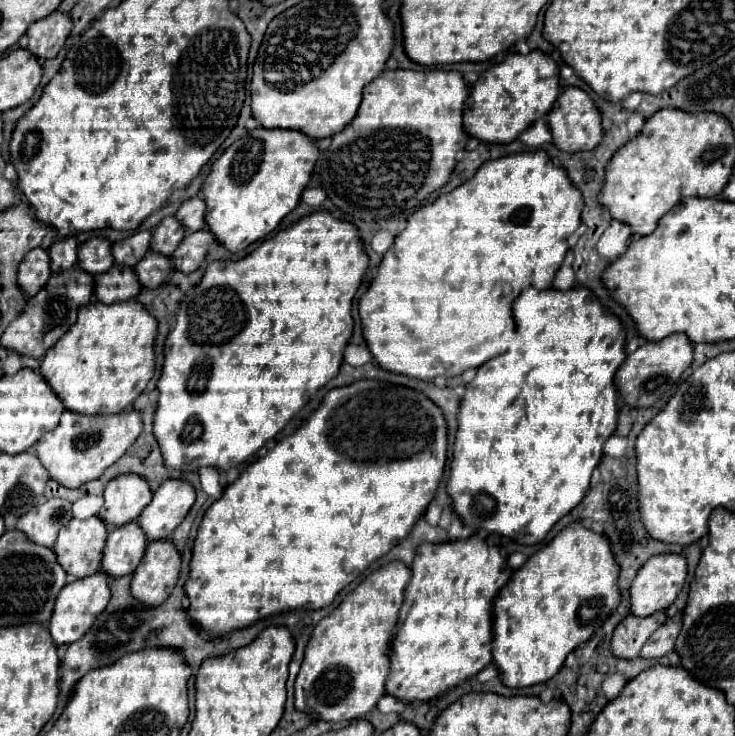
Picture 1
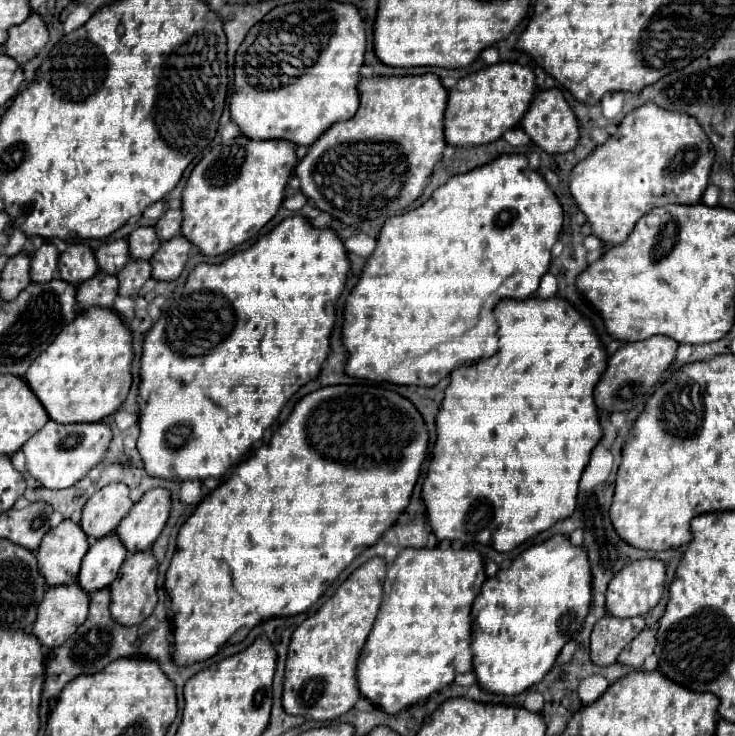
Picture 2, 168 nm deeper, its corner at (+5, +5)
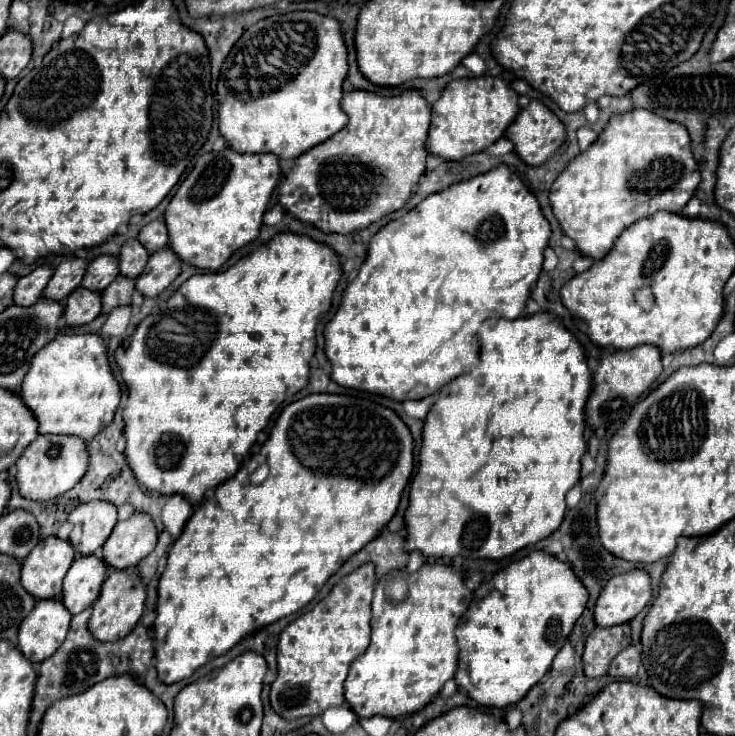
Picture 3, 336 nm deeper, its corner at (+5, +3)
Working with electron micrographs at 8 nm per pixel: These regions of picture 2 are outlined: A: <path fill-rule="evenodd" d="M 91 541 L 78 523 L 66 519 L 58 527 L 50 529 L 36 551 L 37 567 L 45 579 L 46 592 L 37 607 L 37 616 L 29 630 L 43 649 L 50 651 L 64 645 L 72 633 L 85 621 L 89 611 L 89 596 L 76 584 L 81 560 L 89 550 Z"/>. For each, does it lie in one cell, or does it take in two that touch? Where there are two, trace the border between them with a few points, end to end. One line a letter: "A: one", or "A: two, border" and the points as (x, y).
A: two, border (75, 584), (58, 584), (47, 587)

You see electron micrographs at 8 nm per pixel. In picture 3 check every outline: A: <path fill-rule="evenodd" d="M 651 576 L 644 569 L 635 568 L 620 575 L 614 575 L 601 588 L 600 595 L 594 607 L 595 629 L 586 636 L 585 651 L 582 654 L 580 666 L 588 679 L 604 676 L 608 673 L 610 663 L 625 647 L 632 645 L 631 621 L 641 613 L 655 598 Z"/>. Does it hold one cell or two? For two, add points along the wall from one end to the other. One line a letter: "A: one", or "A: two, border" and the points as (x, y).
A: two, border (627, 622), (610, 626), (596, 626)

